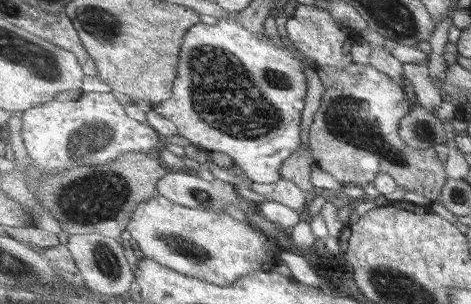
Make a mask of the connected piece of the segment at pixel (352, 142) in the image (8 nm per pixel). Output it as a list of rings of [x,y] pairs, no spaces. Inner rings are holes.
[[[355,62],[347,67],[325,67],[321,80],[324,86],[321,106],[314,115],[308,135],[309,148],[319,168],[331,174],[341,185],[354,182],[361,188],[365,184],[373,184],[380,172],[389,173],[399,187],[405,187],[408,192],[418,193],[431,201],[433,207],[442,211],[441,191],[450,179],[449,174],[445,170],[445,162],[439,160],[437,150],[417,150],[407,145],[401,138],[401,119],[412,110],[412,101],[401,83],[381,72],[376,66]]]

